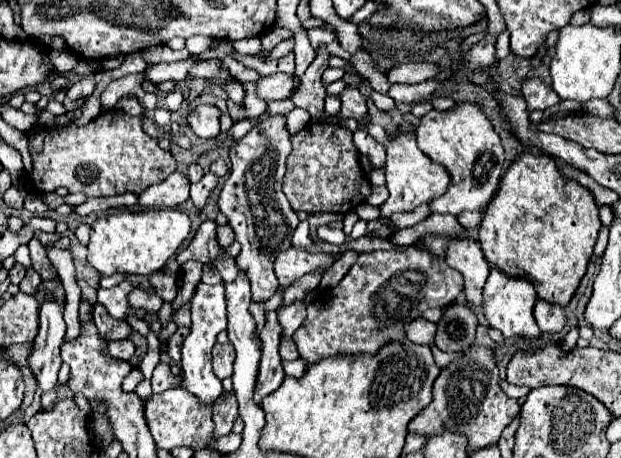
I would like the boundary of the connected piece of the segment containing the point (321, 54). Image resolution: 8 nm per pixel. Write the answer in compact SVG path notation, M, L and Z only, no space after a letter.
M325 47L315 49L315 59L301 77L301 87L299 91L293 93L293 103L295 107L301 107L309 111L311 117L321 117L323 115L323 99L325 99L325 87L319 83L323 71L329 67L331 53Z

